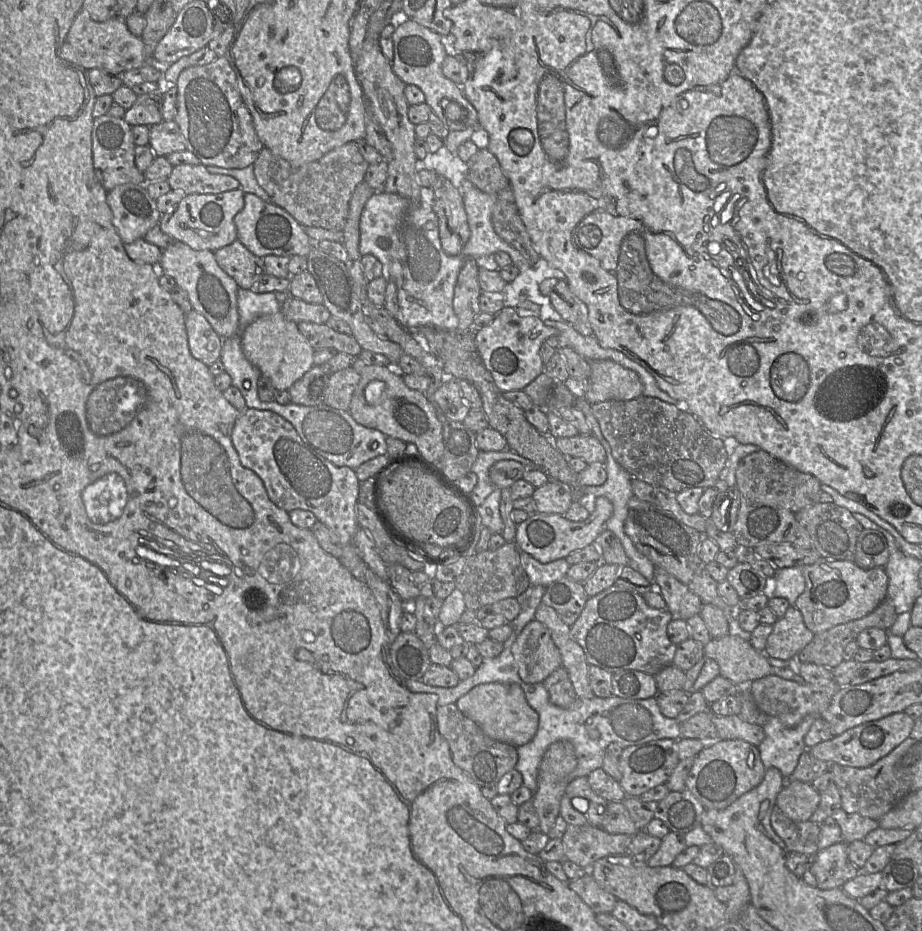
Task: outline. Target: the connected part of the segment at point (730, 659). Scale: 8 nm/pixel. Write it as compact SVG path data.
M728 634L712 638L703 646L704 656L716 661L720 676L739 686L775 674L775 666L763 652L751 646L749 641L738 635Z

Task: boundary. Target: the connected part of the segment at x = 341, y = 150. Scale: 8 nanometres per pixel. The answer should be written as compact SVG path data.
M355 141L345 143L302 166L292 166L284 158L263 148L252 165L258 184L269 195L270 201L286 210L303 227L340 231L345 227L352 194L356 186L364 181L369 166Z

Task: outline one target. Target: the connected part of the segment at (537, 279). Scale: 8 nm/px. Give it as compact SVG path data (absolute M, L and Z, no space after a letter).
M540 260L534 266L520 270L518 276L507 282L502 290L504 307L516 309L521 301L531 300L533 302L539 299L539 284L542 280L556 277L562 279L561 271L552 268L544 260Z

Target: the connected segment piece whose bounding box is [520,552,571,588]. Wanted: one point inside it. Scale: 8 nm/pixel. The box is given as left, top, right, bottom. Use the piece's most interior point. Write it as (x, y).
(540, 574)

